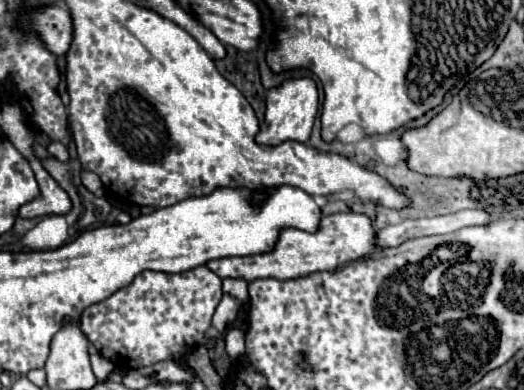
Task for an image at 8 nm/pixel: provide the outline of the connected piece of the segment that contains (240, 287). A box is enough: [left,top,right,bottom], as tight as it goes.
[223,278,249,302]

